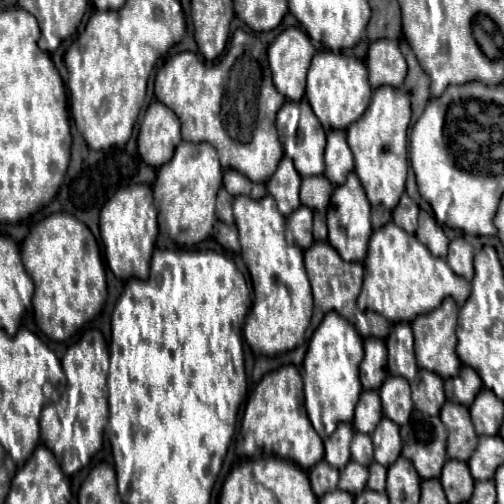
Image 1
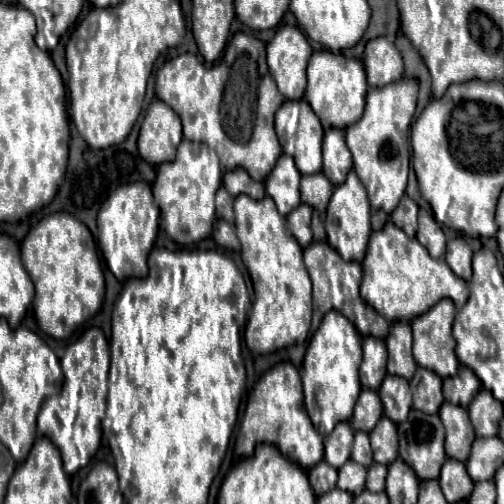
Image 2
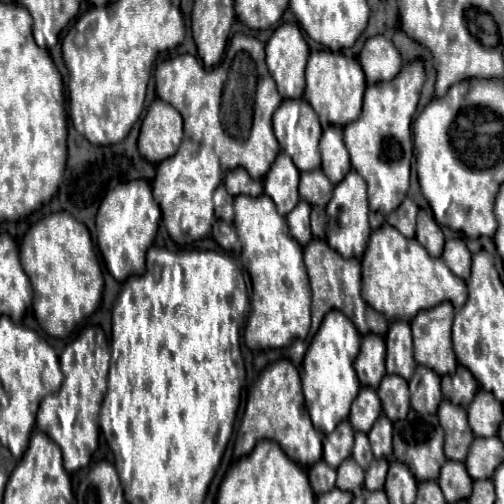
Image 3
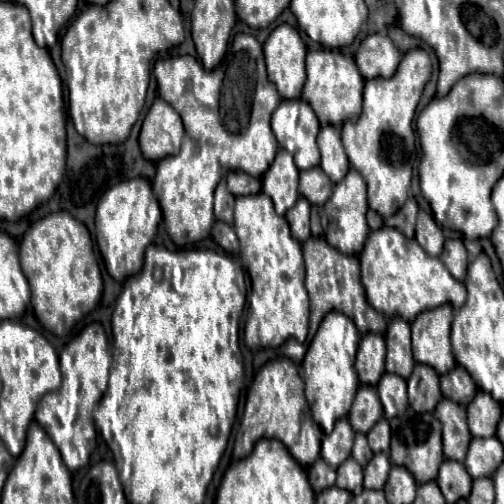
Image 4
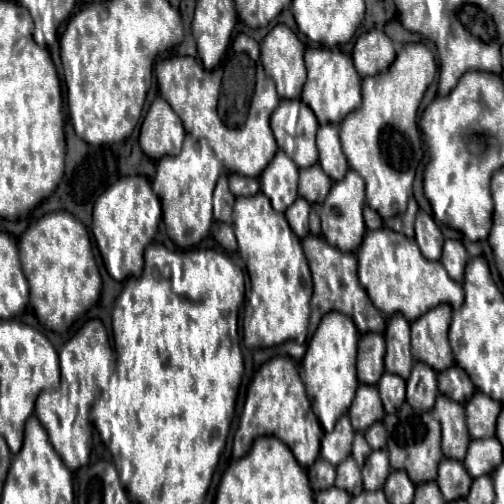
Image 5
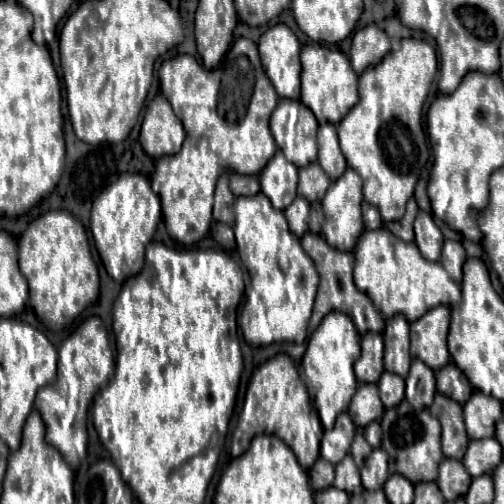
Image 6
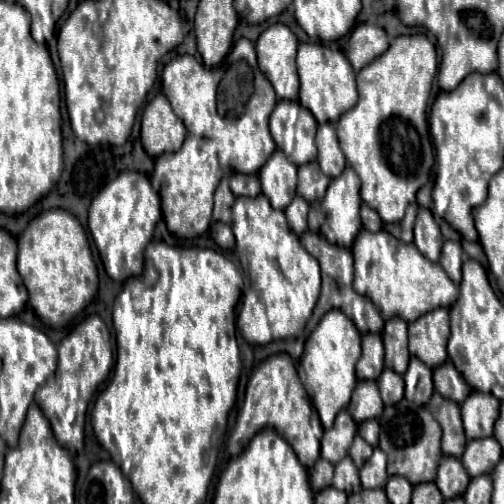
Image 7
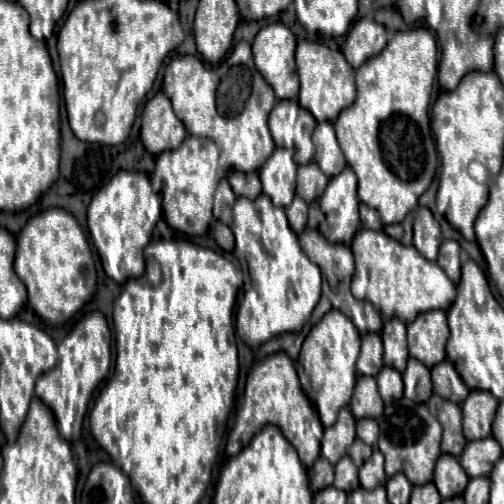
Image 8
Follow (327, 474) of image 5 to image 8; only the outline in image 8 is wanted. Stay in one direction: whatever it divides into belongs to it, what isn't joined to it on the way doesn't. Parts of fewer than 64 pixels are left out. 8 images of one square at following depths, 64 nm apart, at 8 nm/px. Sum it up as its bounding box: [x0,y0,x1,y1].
[308,458,334,492]

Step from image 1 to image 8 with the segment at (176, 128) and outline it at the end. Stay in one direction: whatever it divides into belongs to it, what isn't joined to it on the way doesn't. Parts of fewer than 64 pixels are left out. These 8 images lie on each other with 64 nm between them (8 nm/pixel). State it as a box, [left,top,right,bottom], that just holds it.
[142,92,186,154]

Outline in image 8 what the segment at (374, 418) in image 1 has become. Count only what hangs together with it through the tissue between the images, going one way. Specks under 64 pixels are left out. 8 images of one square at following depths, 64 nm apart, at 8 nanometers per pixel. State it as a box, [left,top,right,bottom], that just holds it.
[350,376,384,418]

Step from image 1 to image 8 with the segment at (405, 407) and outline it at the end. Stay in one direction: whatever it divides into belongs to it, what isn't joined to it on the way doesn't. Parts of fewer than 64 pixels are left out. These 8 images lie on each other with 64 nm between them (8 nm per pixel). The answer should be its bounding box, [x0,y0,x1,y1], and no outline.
[376,366,402,404]

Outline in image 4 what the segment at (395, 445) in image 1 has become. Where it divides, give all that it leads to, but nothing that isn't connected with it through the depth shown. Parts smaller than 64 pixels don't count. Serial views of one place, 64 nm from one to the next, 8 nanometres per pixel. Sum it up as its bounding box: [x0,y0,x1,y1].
[366,418,390,452]

